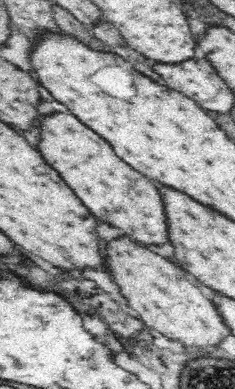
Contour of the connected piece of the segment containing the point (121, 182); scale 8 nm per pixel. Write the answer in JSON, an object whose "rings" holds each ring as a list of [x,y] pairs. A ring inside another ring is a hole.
{"rings":[[[50,114],[42,117],[43,120],[39,126],[42,138],[38,142],[40,144],[38,150],[44,155],[46,161],[62,175],[62,179],[68,183],[68,186],[72,188],[72,191],[79,199],[92,210],[92,214],[96,214],[98,220],[120,228],[126,237],[144,246],[170,244],[169,218],[166,217],[165,200],[161,191],[155,185],[155,181],[134,170],[134,167],[124,162],[112,150],[112,146],[106,142],[105,138],[100,138],[96,132],[86,128],[78,118],[74,118],[70,114],[68,116],[66,114]]]}

